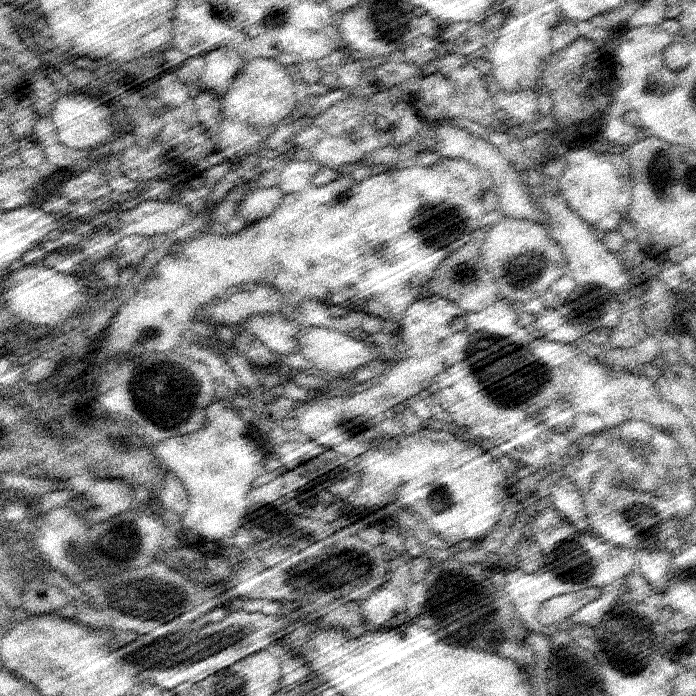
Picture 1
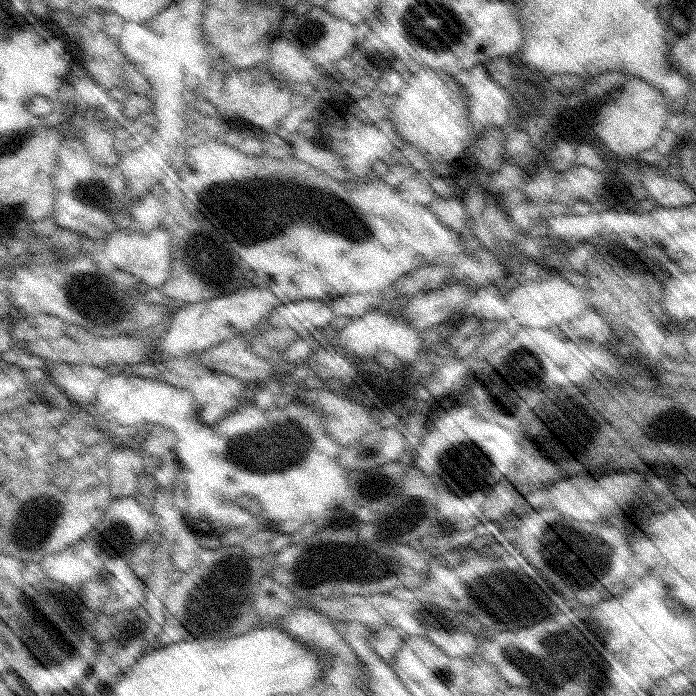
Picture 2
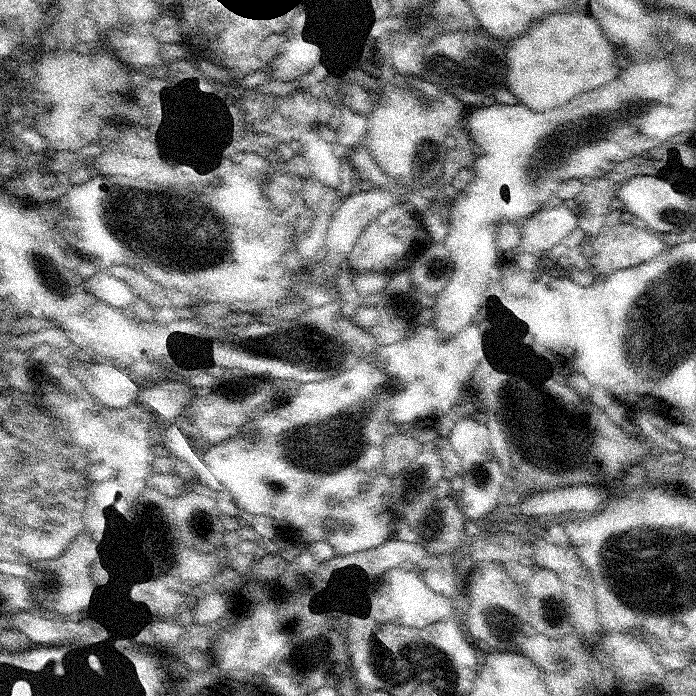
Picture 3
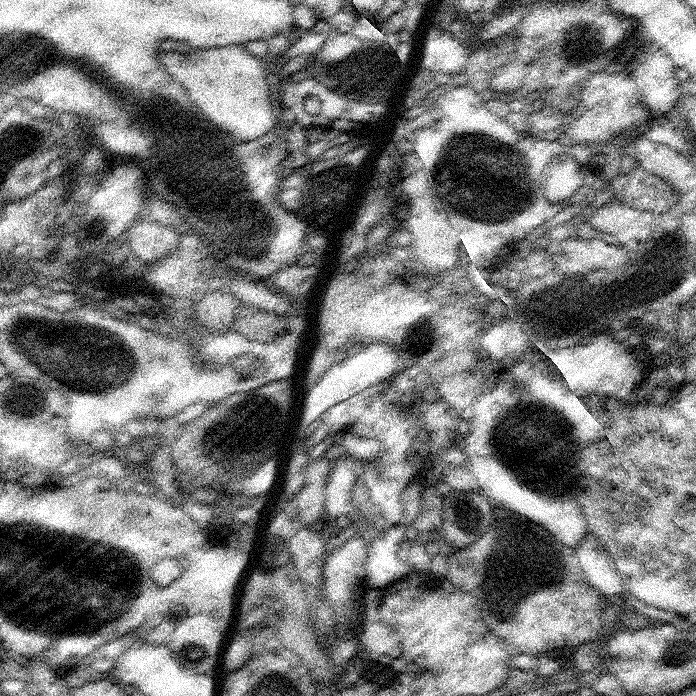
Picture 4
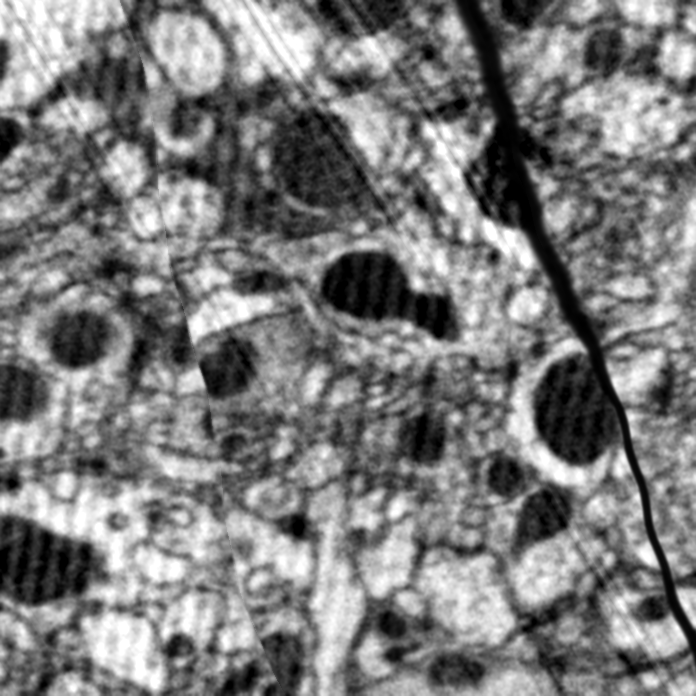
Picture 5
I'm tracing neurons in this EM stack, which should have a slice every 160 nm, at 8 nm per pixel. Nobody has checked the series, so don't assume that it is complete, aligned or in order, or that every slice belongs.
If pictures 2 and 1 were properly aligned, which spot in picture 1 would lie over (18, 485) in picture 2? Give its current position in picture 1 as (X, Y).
(665, 493)

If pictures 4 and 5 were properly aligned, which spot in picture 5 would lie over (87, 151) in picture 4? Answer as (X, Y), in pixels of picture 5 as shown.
(67, 142)

